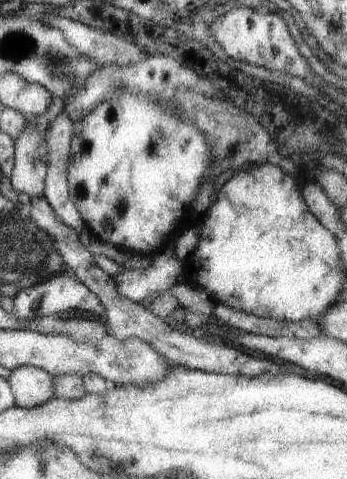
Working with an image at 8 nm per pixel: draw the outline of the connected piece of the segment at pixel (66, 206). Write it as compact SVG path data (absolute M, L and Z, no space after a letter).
M64 112L53 118L45 130L45 141L49 148L47 171L43 180L43 197L52 207L53 213L77 234L84 226L67 189L67 164L72 138L72 122Z

